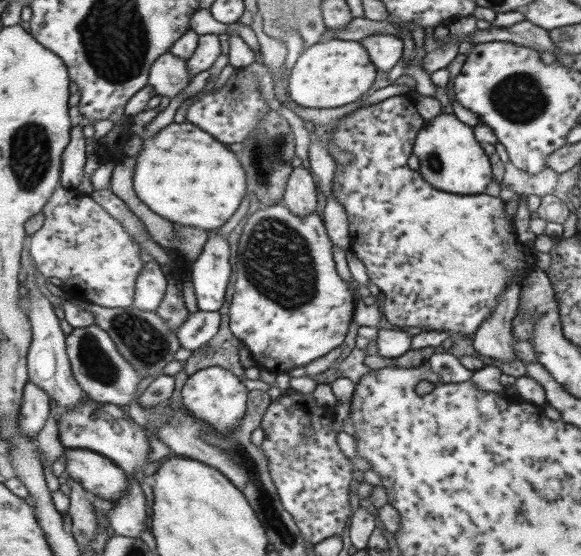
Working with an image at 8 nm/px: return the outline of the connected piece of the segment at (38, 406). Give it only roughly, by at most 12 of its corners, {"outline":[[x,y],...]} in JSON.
{"outline":[[28,381],[18,413],[20,435],[36,440],[50,397]]}

